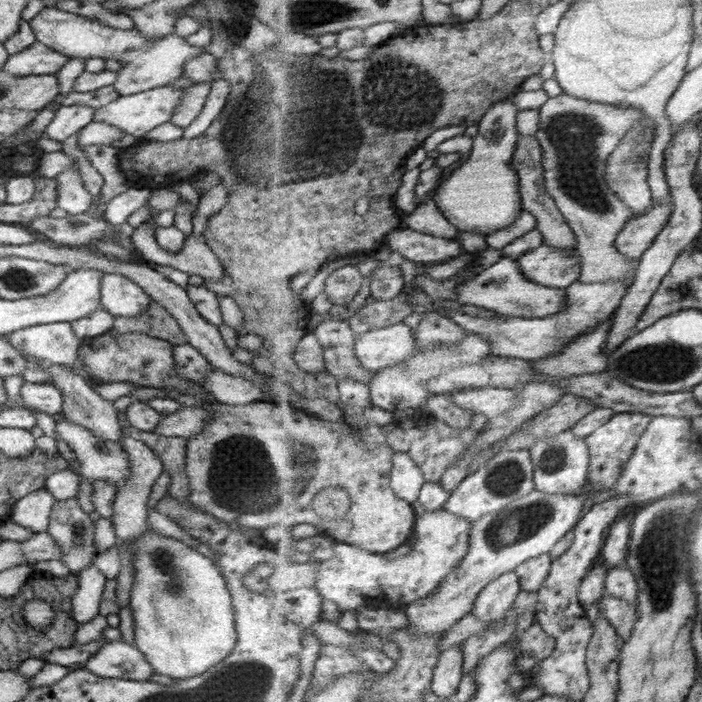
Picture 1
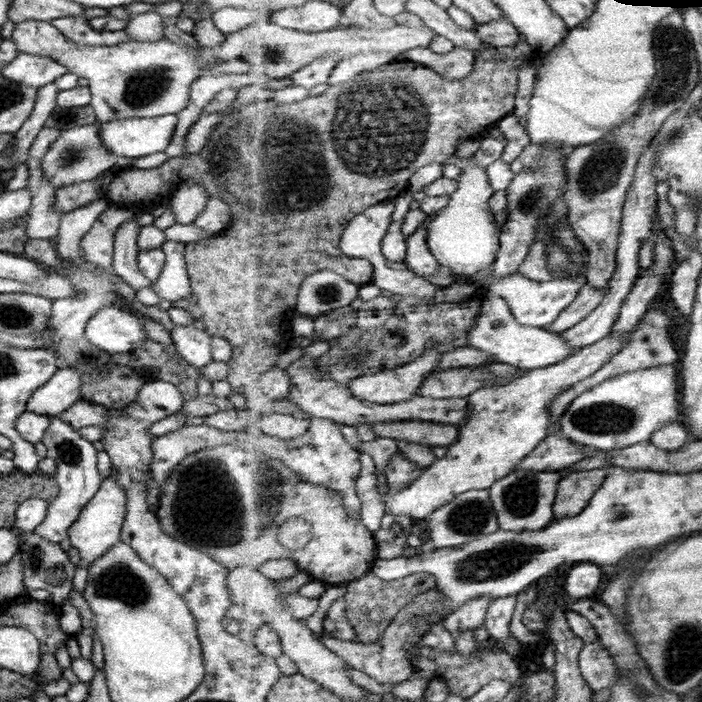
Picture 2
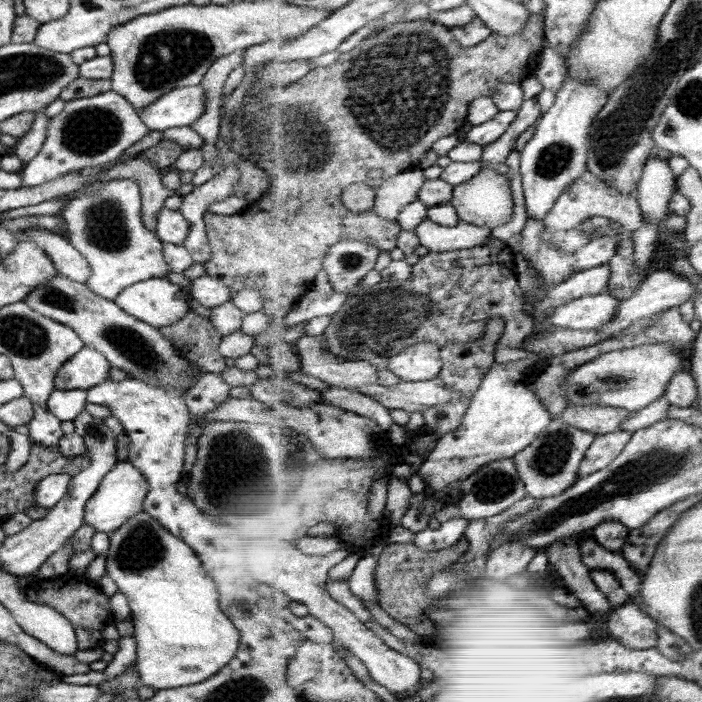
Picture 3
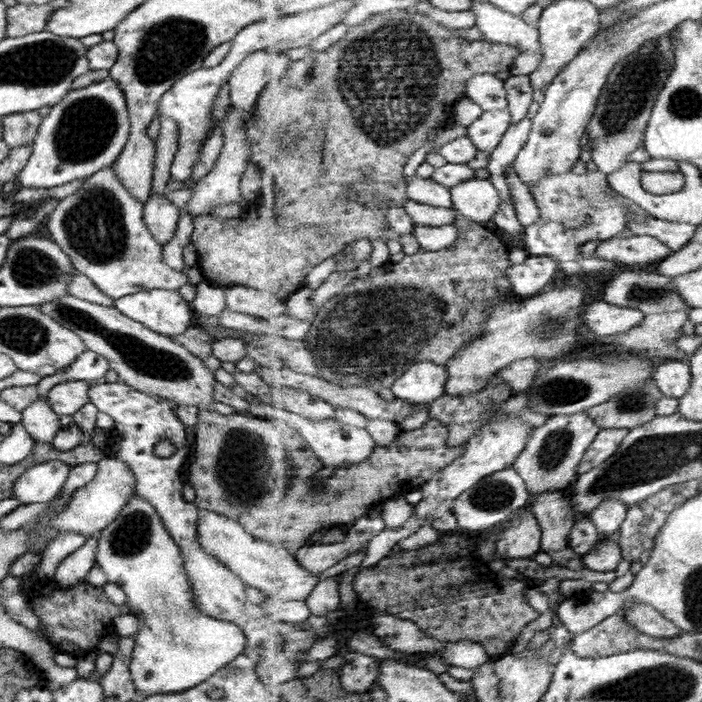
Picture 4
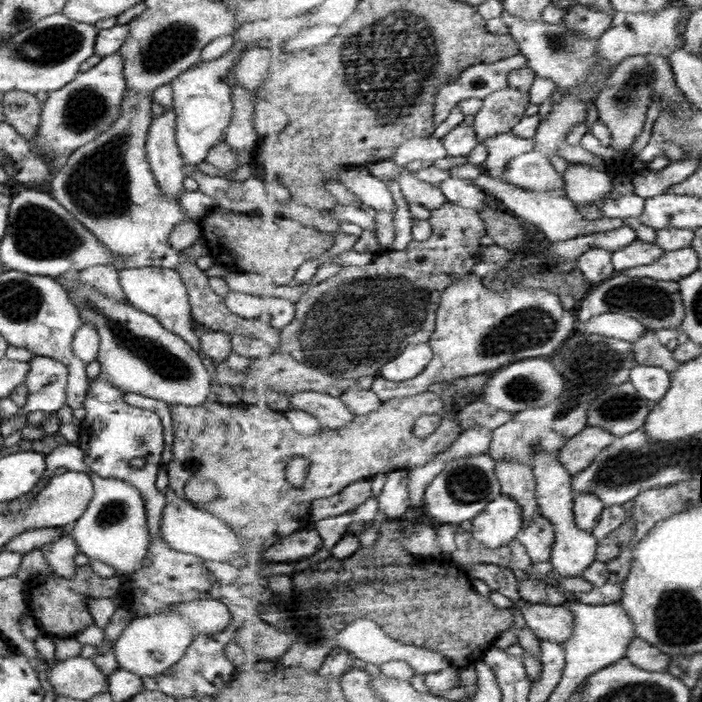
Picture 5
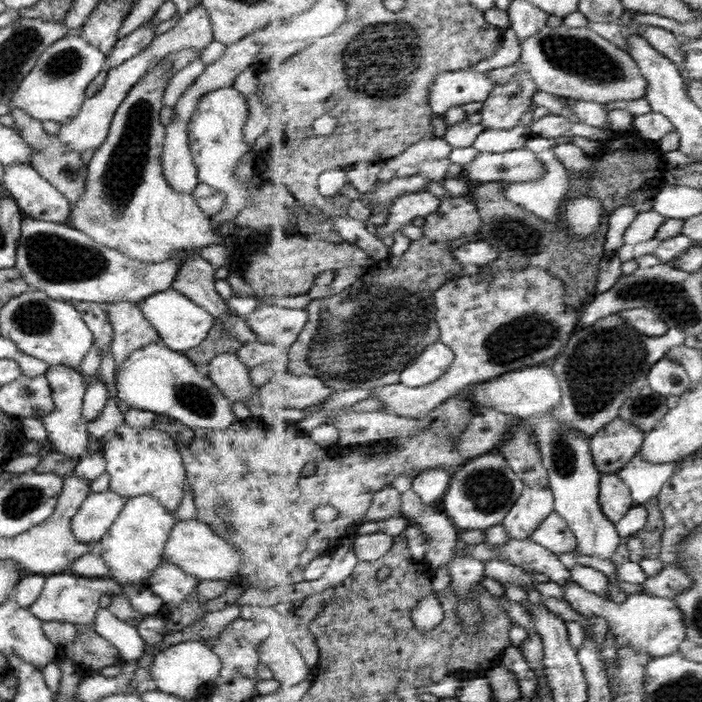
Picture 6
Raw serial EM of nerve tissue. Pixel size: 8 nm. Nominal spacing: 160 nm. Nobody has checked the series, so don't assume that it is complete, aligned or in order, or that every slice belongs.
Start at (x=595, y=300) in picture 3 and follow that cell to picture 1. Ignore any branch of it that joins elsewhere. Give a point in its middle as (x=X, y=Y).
(x=502, y=288)

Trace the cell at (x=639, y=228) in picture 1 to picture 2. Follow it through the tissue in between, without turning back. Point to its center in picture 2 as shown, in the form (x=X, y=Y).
(x=589, y=299)

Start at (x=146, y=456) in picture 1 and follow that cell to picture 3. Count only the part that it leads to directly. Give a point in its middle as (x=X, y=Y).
(x=121, y=494)

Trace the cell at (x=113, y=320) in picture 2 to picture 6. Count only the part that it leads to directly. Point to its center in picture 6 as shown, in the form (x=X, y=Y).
(x=180, y=325)

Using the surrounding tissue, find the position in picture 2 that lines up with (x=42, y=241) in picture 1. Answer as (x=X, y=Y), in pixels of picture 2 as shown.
(x=20, y=271)

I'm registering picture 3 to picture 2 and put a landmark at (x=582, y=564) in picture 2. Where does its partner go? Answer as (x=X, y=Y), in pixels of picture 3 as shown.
(x=611, y=526)

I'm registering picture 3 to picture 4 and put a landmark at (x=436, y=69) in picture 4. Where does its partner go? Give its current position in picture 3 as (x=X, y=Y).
(x=446, y=68)

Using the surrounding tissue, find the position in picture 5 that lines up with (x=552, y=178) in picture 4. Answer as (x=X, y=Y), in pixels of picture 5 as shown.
(x=549, y=174)

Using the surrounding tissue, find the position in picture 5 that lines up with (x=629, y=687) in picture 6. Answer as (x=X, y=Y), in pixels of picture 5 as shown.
(x=592, y=690)

